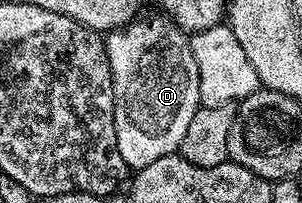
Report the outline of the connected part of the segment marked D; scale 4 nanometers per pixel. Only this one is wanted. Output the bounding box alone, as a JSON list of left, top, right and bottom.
[105,16,201,170]

